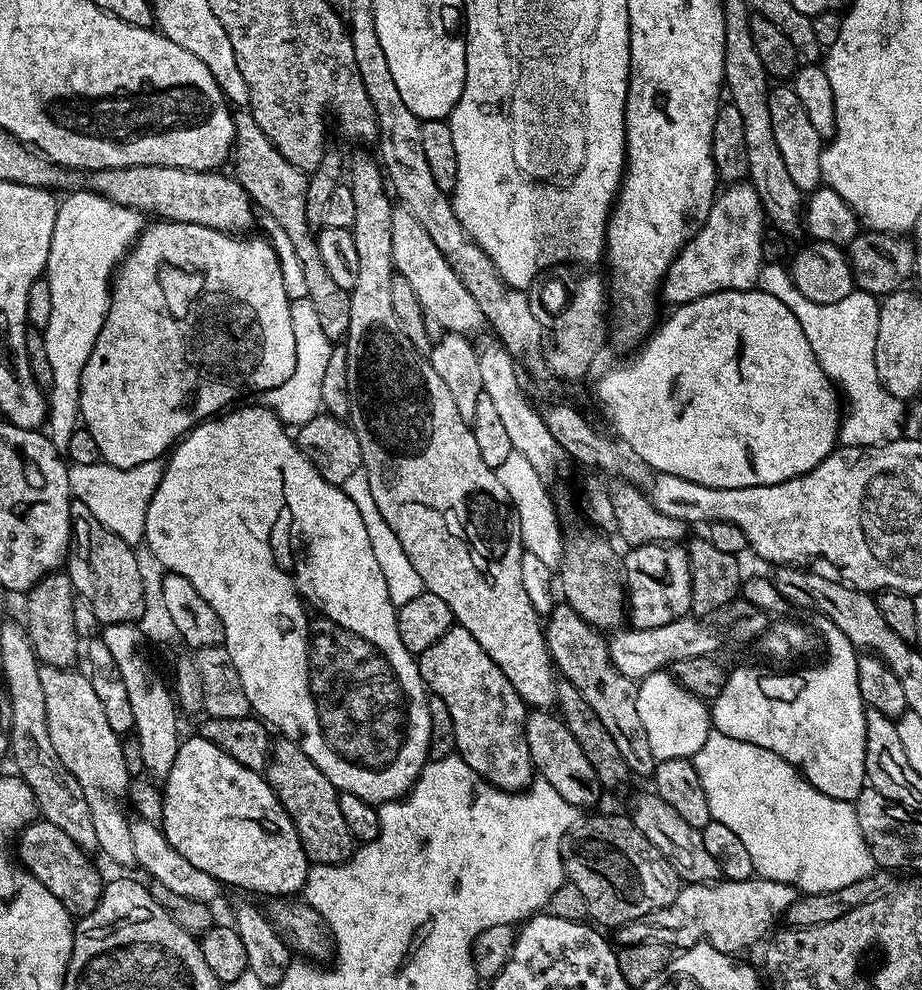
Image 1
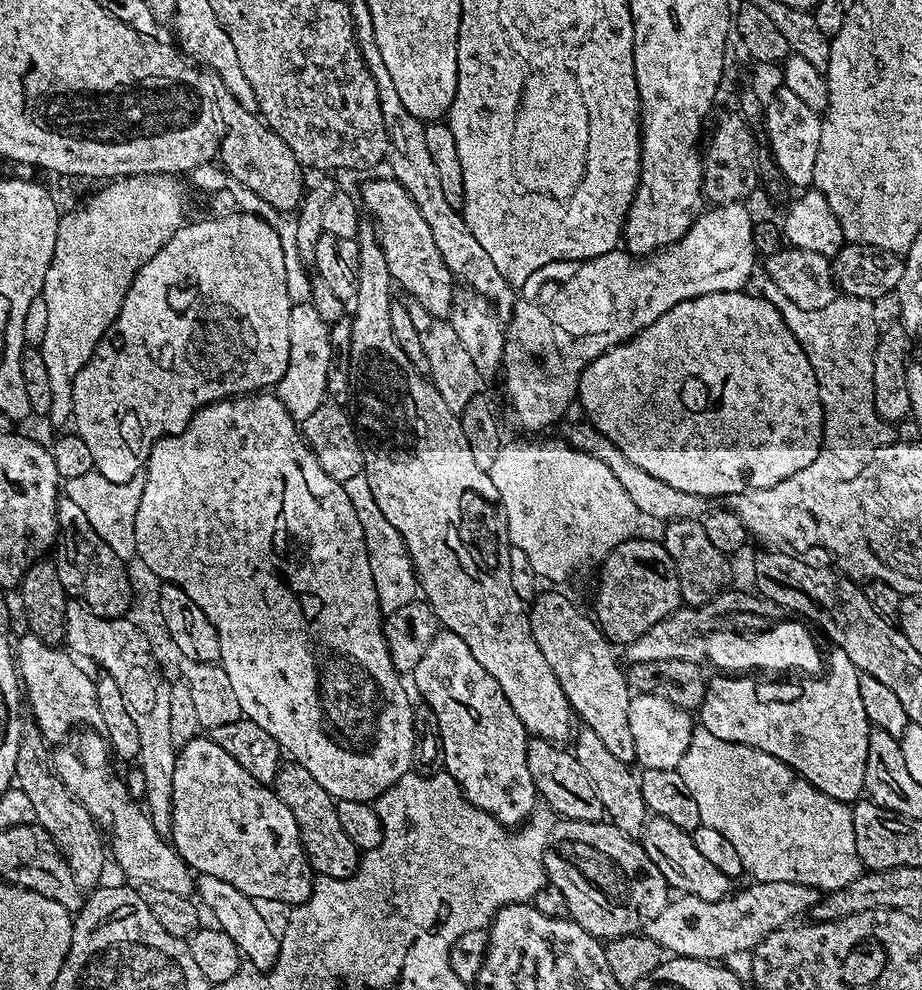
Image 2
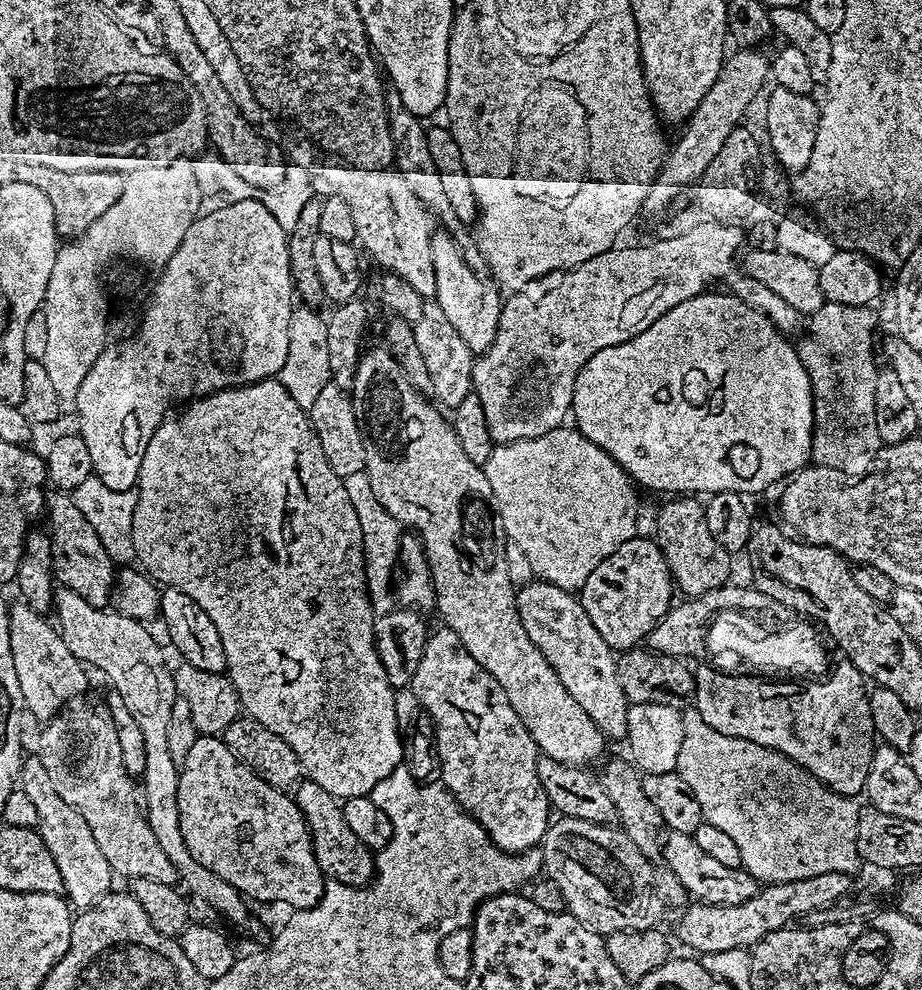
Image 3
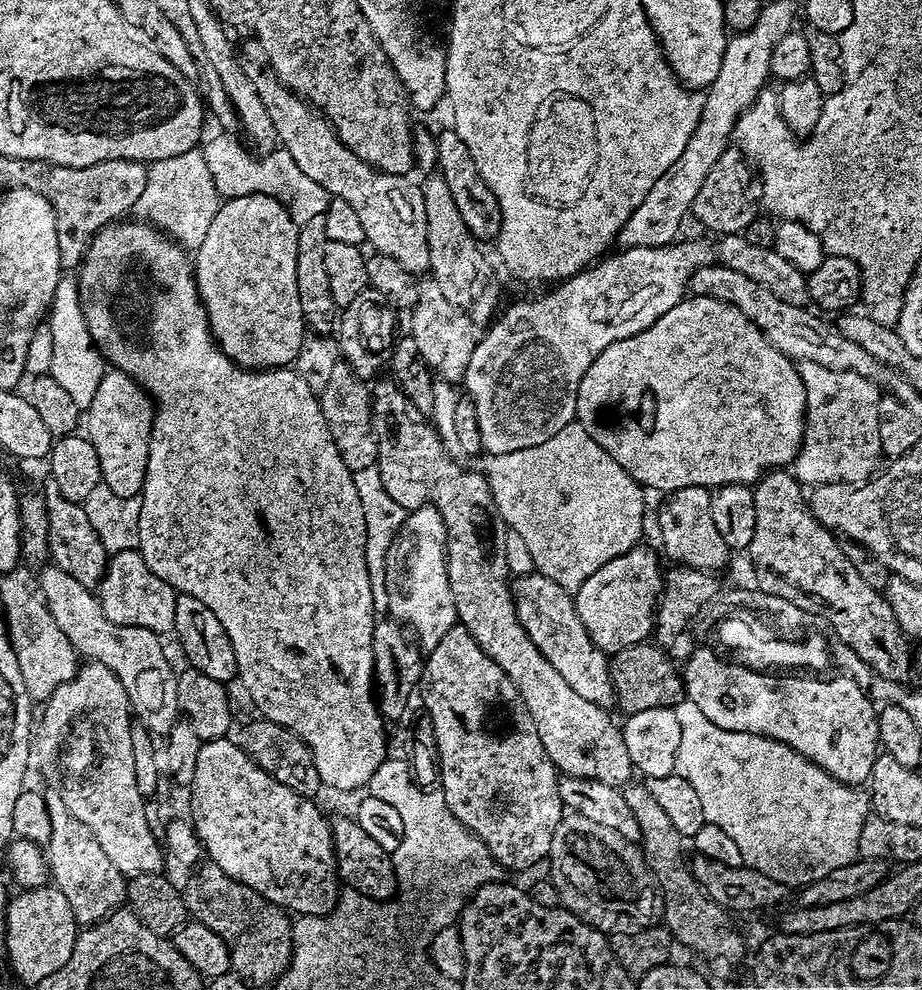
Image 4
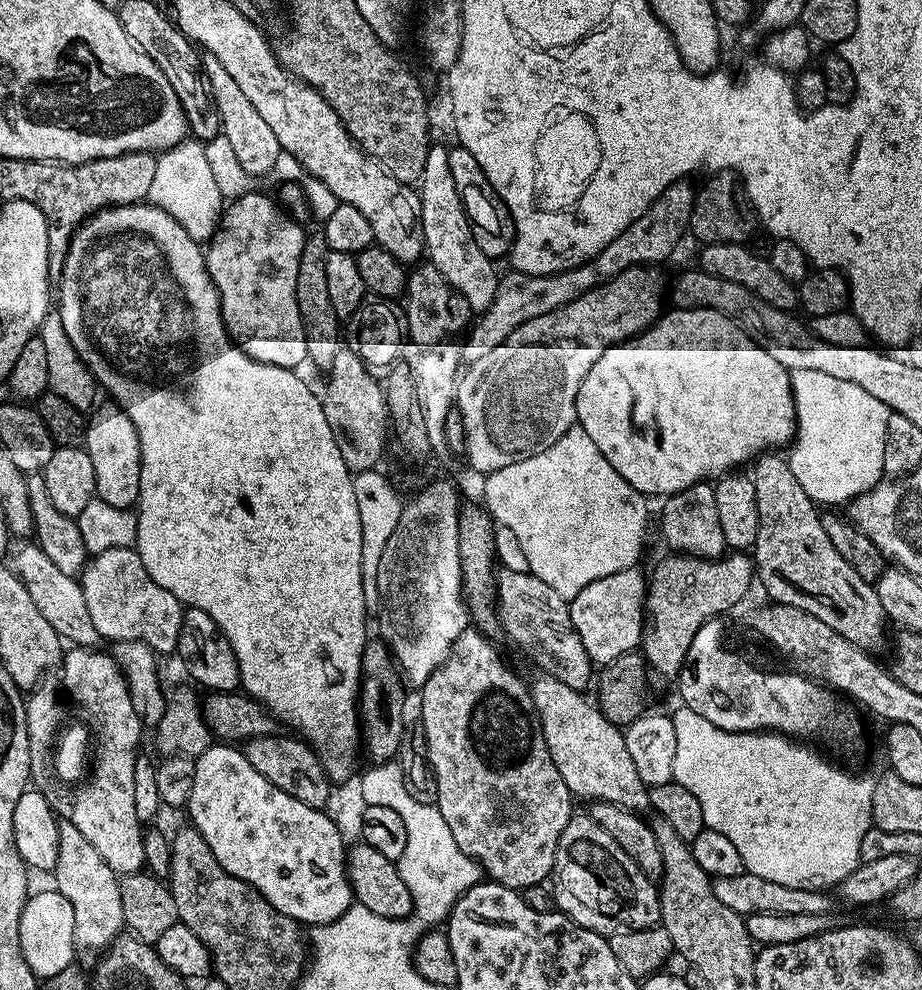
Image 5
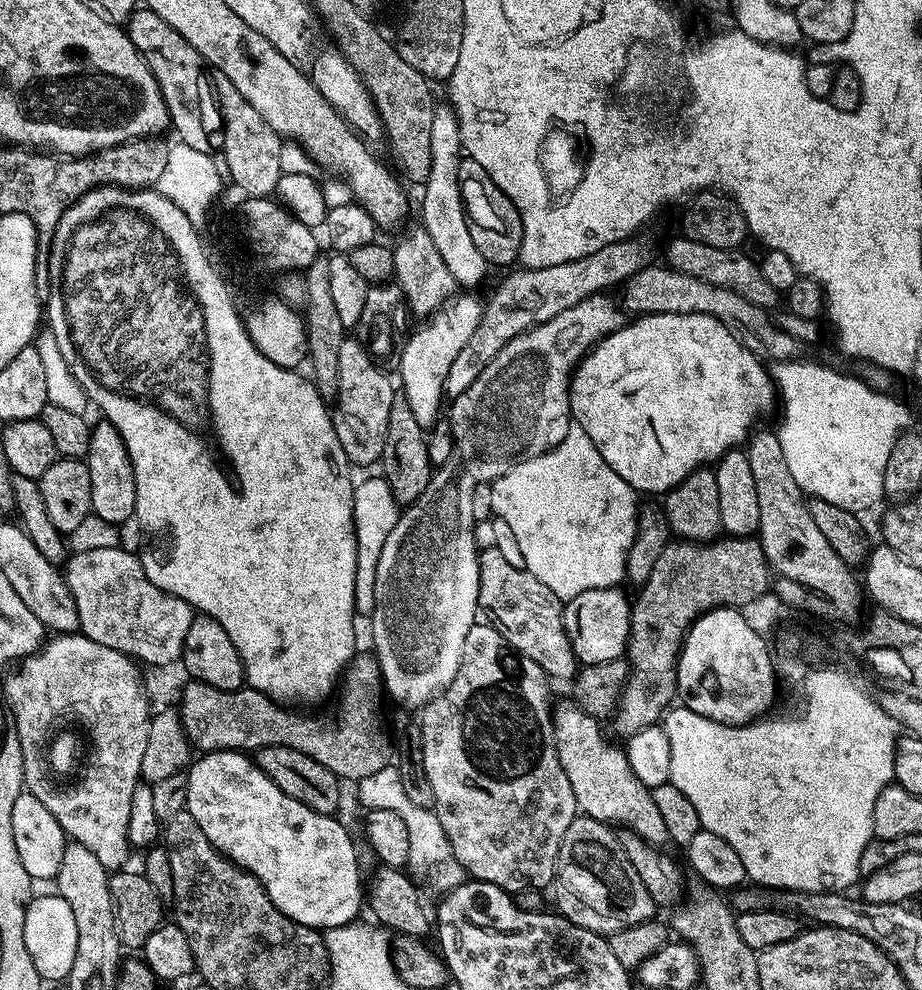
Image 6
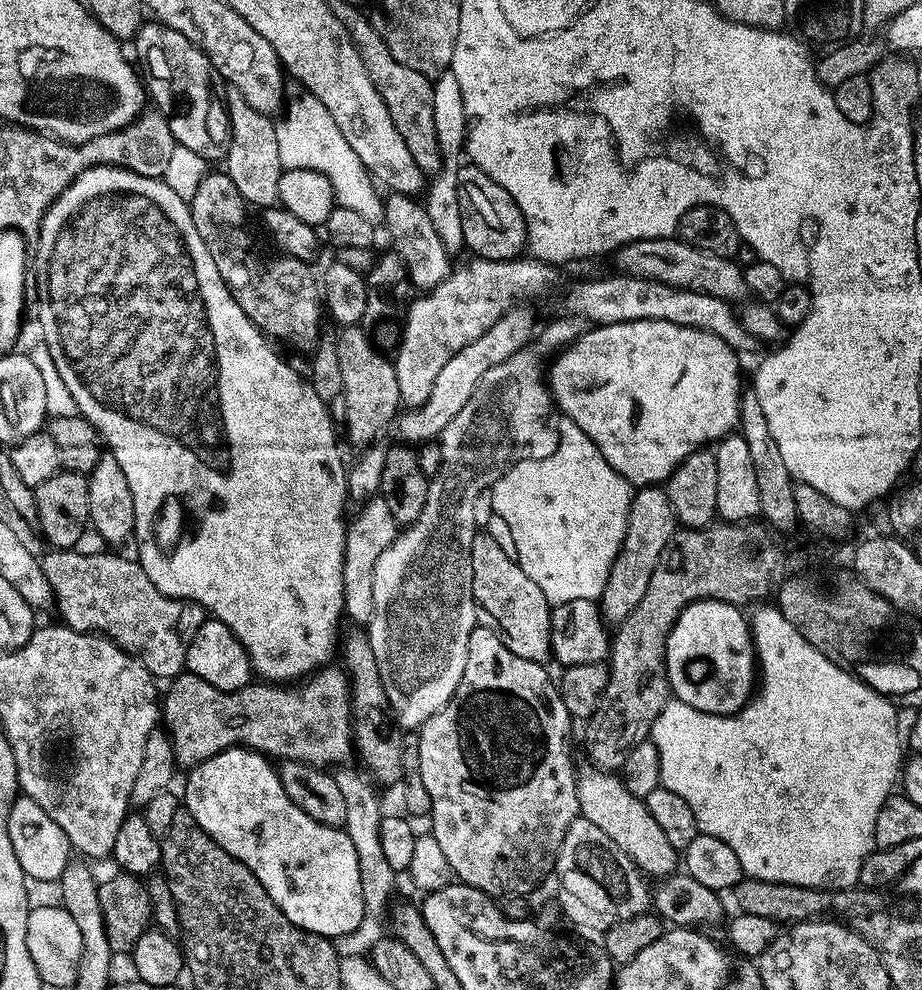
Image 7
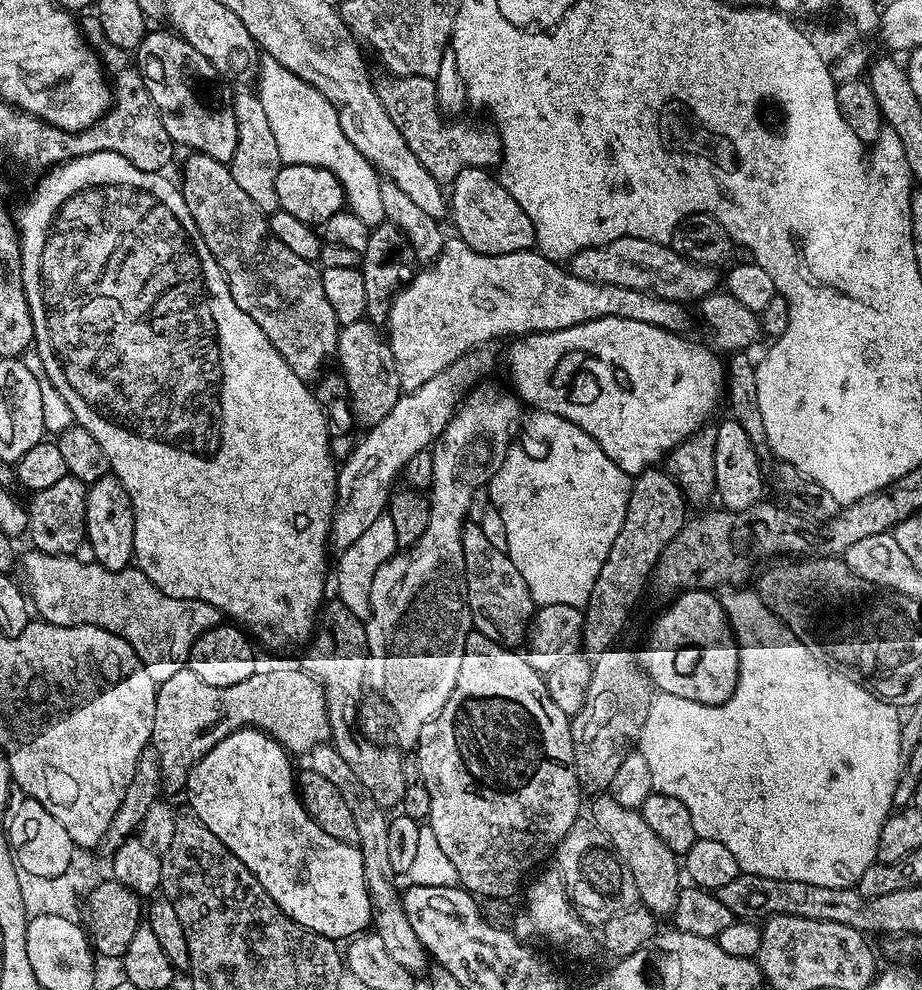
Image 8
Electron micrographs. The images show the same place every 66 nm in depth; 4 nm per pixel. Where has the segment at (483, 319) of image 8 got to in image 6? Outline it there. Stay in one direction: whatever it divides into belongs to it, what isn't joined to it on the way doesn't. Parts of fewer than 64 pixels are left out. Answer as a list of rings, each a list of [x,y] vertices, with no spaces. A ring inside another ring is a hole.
[[[649,266],[625,280],[622,291],[622,308],[625,313],[636,312],[632,314],[637,317],[654,314],[706,314],[718,318],[718,322],[727,326],[743,342],[745,348],[765,362],[783,362],[797,355],[798,341],[786,334],[786,330],[779,328],[765,309],[759,308],[754,302],[746,302],[746,298],[742,298],[742,294],[734,294],[734,290],[702,282],[702,278],[682,274],[667,266]],[[457,294],[453,296],[444,307],[438,309],[432,316],[427,317],[427,319],[421,323],[424,325],[422,325],[417,332],[415,329],[415,331],[403,341],[403,344],[405,343],[404,349],[402,349],[403,344],[399,349],[399,352],[401,352],[400,380],[398,376],[398,384],[402,389],[402,399],[410,406],[410,410],[414,410],[414,418],[418,418],[418,422],[426,430],[431,429],[432,425],[436,423],[438,417],[441,415],[440,403],[446,400],[444,379],[450,370],[450,366],[454,362],[454,358],[458,358],[458,354],[462,351],[462,346],[466,346],[466,342],[470,342],[470,338],[474,338],[474,330],[478,330],[481,311],[482,300],[479,300],[476,294]]]

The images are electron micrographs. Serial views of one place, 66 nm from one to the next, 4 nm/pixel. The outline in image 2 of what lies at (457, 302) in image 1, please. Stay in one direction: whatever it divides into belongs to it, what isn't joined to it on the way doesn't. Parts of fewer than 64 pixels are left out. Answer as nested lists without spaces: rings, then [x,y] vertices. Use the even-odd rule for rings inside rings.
[[[391,178],[366,181],[358,196],[367,215],[369,212],[373,216],[376,237],[386,254],[386,266],[390,266],[393,281],[399,287],[401,284],[411,299],[422,302],[433,318],[447,317],[452,311],[454,277],[446,262],[442,262],[434,234],[430,234],[426,218],[422,218],[418,206],[414,206],[414,198],[410,198],[403,186]]]

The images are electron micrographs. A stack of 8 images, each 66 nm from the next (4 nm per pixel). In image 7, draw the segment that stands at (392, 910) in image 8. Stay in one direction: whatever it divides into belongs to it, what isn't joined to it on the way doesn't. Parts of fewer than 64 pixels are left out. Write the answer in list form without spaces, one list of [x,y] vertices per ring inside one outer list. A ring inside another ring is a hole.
[[[340,766],[334,772],[338,790],[346,797],[346,822],[342,825],[350,842],[354,842],[354,854],[358,854],[358,878],[362,881],[362,902],[369,917],[380,916],[389,911],[396,892],[398,873],[386,862],[386,853],[382,850],[382,841],[378,838],[378,826],[382,809],[376,797],[377,789],[370,783],[367,775],[359,776],[352,766]]]

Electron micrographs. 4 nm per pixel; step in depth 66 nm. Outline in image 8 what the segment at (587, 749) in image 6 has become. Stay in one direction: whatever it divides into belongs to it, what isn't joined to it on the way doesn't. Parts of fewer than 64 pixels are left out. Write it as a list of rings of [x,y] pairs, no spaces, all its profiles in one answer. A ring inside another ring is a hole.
[[[604,798],[593,799],[596,801],[592,804],[590,819],[593,824],[598,826],[598,830],[602,830],[602,834],[606,834],[610,846],[616,852],[616,857],[623,862],[626,870],[630,870],[630,878],[634,878],[634,886],[640,895],[639,903],[650,909],[652,915],[657,918],[671,917],[682,887],[682,864],[677,853],[672,852],[670,846],[666,846],[666,842],[662,842],[662,838],[658,838],[658,834],[654,834],[654,830],[650,830],[650,826],[646,826],[646,818],[642,818],[640,811],[622,806],[611,798],[600,799]]]

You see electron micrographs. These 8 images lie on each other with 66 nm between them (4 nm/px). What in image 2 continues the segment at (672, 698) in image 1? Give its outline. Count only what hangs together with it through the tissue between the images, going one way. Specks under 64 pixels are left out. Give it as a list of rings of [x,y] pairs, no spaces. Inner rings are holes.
[[[644,690],[633,695],[630,702],[630,730],[634,734],[637,759],[639,763],[642,762],[641,765],[644,768],[679,769],[682,758],[692,741],[694,716],[686,707],[669,699],[659,691]]]

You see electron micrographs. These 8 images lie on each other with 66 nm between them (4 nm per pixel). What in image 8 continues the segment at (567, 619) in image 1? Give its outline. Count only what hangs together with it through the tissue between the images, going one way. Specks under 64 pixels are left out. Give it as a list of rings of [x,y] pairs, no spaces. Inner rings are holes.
[[[465,523],[462,530],[462,554],[468,591],[468,609],[472,611],[472,627],[485,634],[494,633],[495,639],[505,646],[520,646],[530,632],[534,615],[532,595],[518,574],[518,566],[510,562],[507,551],[493,546],[479,524]]]

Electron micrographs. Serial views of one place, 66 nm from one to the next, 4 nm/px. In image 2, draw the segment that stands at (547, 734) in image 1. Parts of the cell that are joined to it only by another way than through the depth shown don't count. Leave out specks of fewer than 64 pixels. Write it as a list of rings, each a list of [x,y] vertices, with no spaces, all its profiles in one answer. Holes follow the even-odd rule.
[[[536,738],[528,745],[528,769],[537,793],[556,810],[557,817],[566,820],[603,821],[606,813],[598,786],[590,778],[590,773],[578,762],[575,751],[568,752],[559,743]]]

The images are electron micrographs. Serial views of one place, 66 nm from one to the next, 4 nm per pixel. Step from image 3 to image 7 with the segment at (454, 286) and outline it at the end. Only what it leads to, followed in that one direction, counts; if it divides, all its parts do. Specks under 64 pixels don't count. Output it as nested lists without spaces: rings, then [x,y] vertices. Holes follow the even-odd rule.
[[[451,70],[443,72],[433,81],[432,93],[434,94],[434,134],[438,138],[442,163],[439,172],[431,177],[427,185],[428,200],[425,199],[423,205],[430,214],[430,222],[434,222],[434,230],[438,230],[438,238],[442,238],[442,246],[446,246],[449,254],[456,254],[459,248],[465,247],[458,190],[462,167],[460,156],[462,160],[462,153],[466,148],[468,126],[465,107],[462,103],[462,90],[459,89],[458,80]]]

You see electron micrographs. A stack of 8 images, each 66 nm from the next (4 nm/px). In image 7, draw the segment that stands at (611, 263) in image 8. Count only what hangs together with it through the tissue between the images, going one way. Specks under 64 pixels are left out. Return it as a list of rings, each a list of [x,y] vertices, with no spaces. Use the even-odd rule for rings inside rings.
[[[667,236],[649,240],[631,240],[620,247],[614,259],[620,267],[617,269],[630,276],[657,280],[675,288],[705,292],[729,302],[744,302],[750,296],[744,277],[744,268],[735,259],[718,254],[706,254],[706,250],[698,250],[679,238]]]

